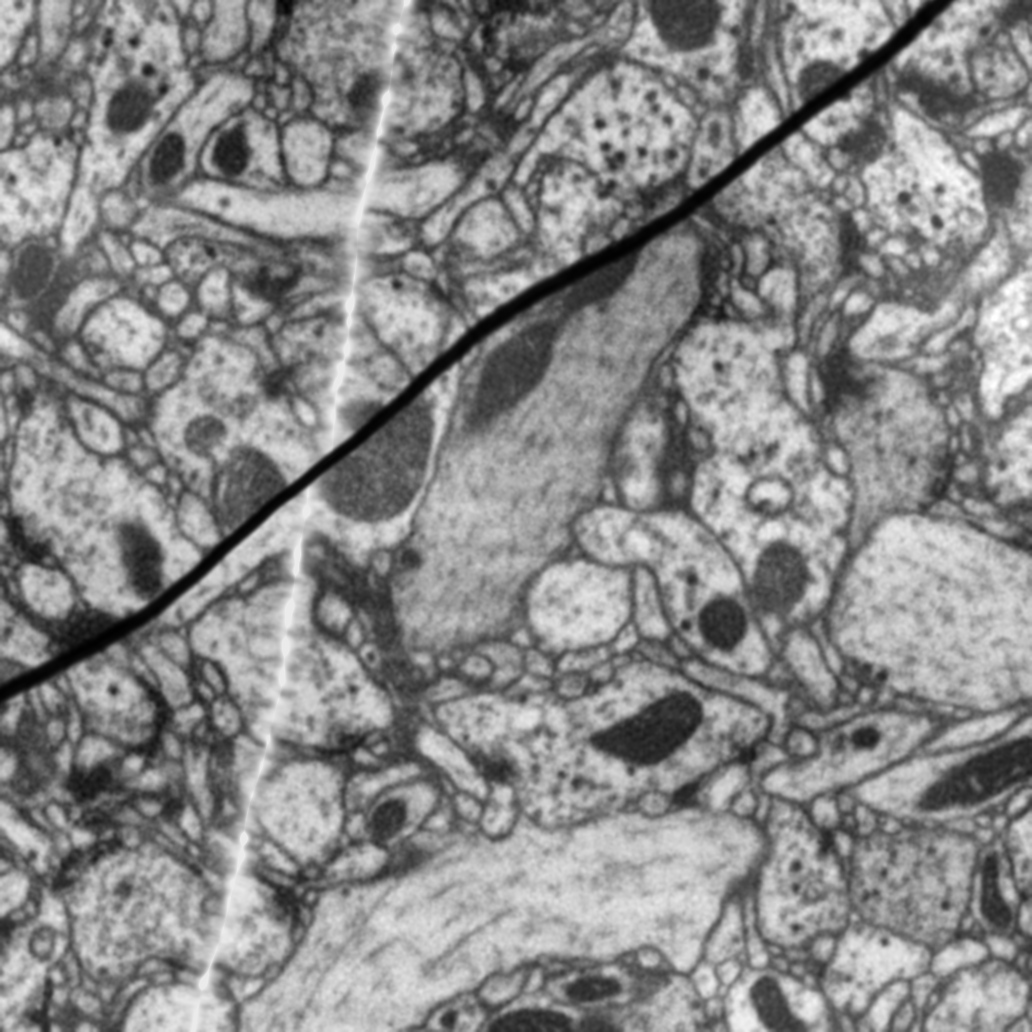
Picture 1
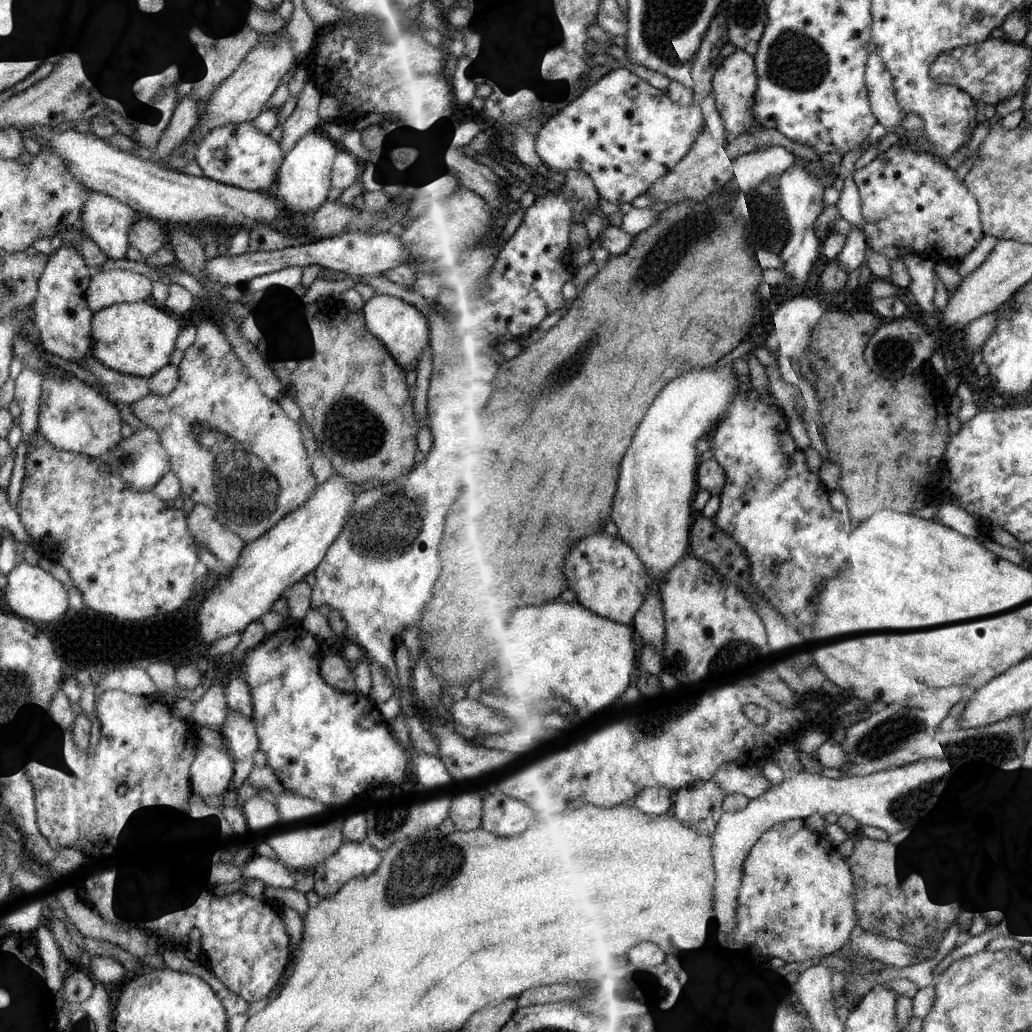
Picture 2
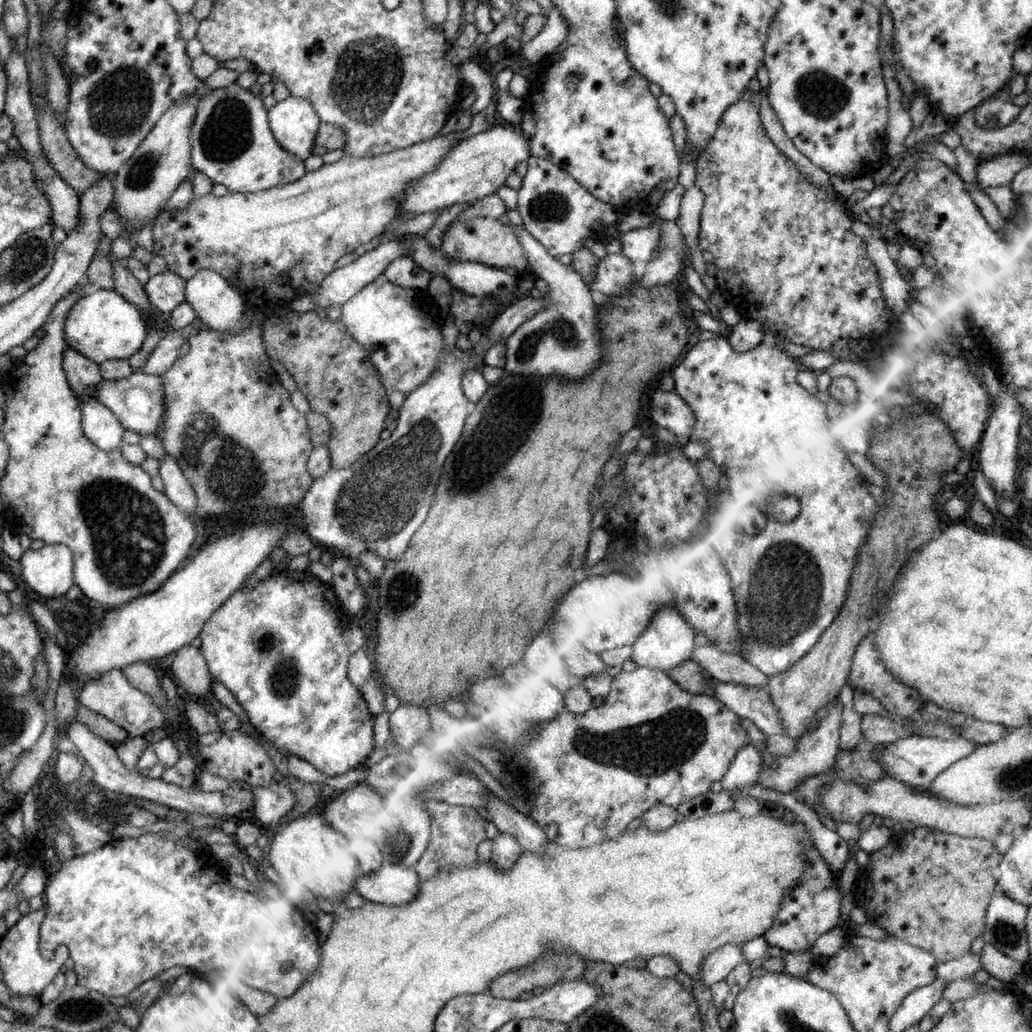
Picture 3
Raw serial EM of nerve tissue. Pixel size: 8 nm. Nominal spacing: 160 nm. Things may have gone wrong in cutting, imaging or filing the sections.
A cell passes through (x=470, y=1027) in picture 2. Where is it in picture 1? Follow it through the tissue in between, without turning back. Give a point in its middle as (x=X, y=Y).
(x=498, y=990)

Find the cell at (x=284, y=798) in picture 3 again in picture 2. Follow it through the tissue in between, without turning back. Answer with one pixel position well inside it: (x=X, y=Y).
(x=262, y=817)

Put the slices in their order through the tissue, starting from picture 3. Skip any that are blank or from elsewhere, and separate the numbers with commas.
3, 1, 2

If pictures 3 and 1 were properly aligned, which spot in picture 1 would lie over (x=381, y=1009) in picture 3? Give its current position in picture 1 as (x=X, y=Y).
(x=373, y=998)

